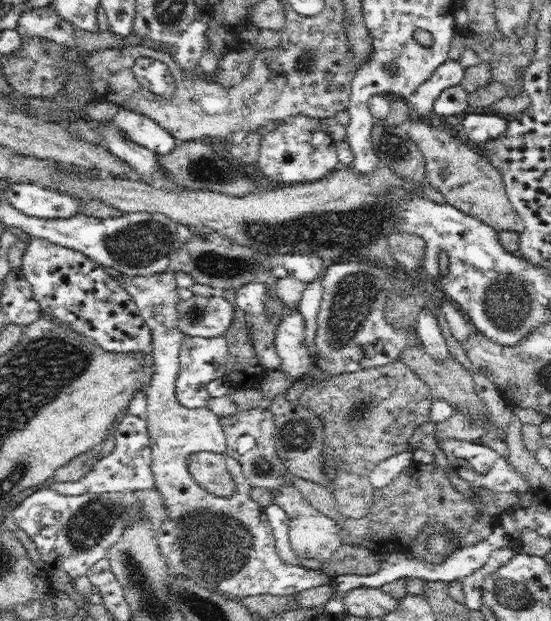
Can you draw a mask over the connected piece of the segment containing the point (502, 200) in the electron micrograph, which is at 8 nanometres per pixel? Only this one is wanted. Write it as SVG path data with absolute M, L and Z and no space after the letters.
M415 115L408 120L407 135L424 155L427 180L444 196L445 203L485 222L498 232L511 230L521 233L524 230L524 221L515 212L507 196L501 173L477 152L475 145L467 145L461 136L451 137L447 127L427 125Z

